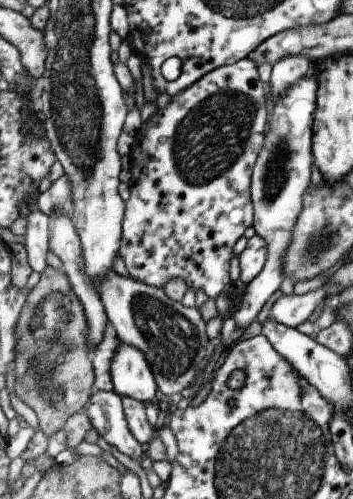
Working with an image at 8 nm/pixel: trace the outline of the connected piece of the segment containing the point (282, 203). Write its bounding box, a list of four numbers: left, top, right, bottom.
[230,75,316,329]

